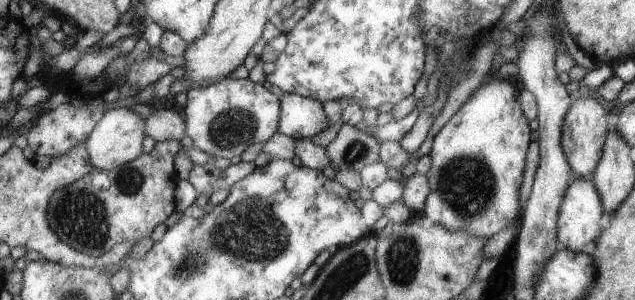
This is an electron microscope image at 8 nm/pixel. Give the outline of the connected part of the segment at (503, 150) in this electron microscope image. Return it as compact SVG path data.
M508 79L483 81L482 85L476 89L473 94L467 99L467 101L460 107L460 110L453 115L453 117L440 129L439 133L432 139L433 146L429 151L431 159L431 166L427 173L427 178L430 186L430 193L425 201L425 208L420 216L422 220L429 224L436 224L447 227L452 231L459 231L463 234L474 234L478 238L484 240L490 239L492 235L496 235L499 231L502 231L504 227L512 225L512 223L519 221L520 215L522 215L522 205L520 201L519 193L522 192L523 173L526 171L527 165L527 149L528 145L531 145L530 139L532 139L532 131L528 127L528 120L526 114L523 112L520 99L518 99L518 91L512 83L508 83Z

